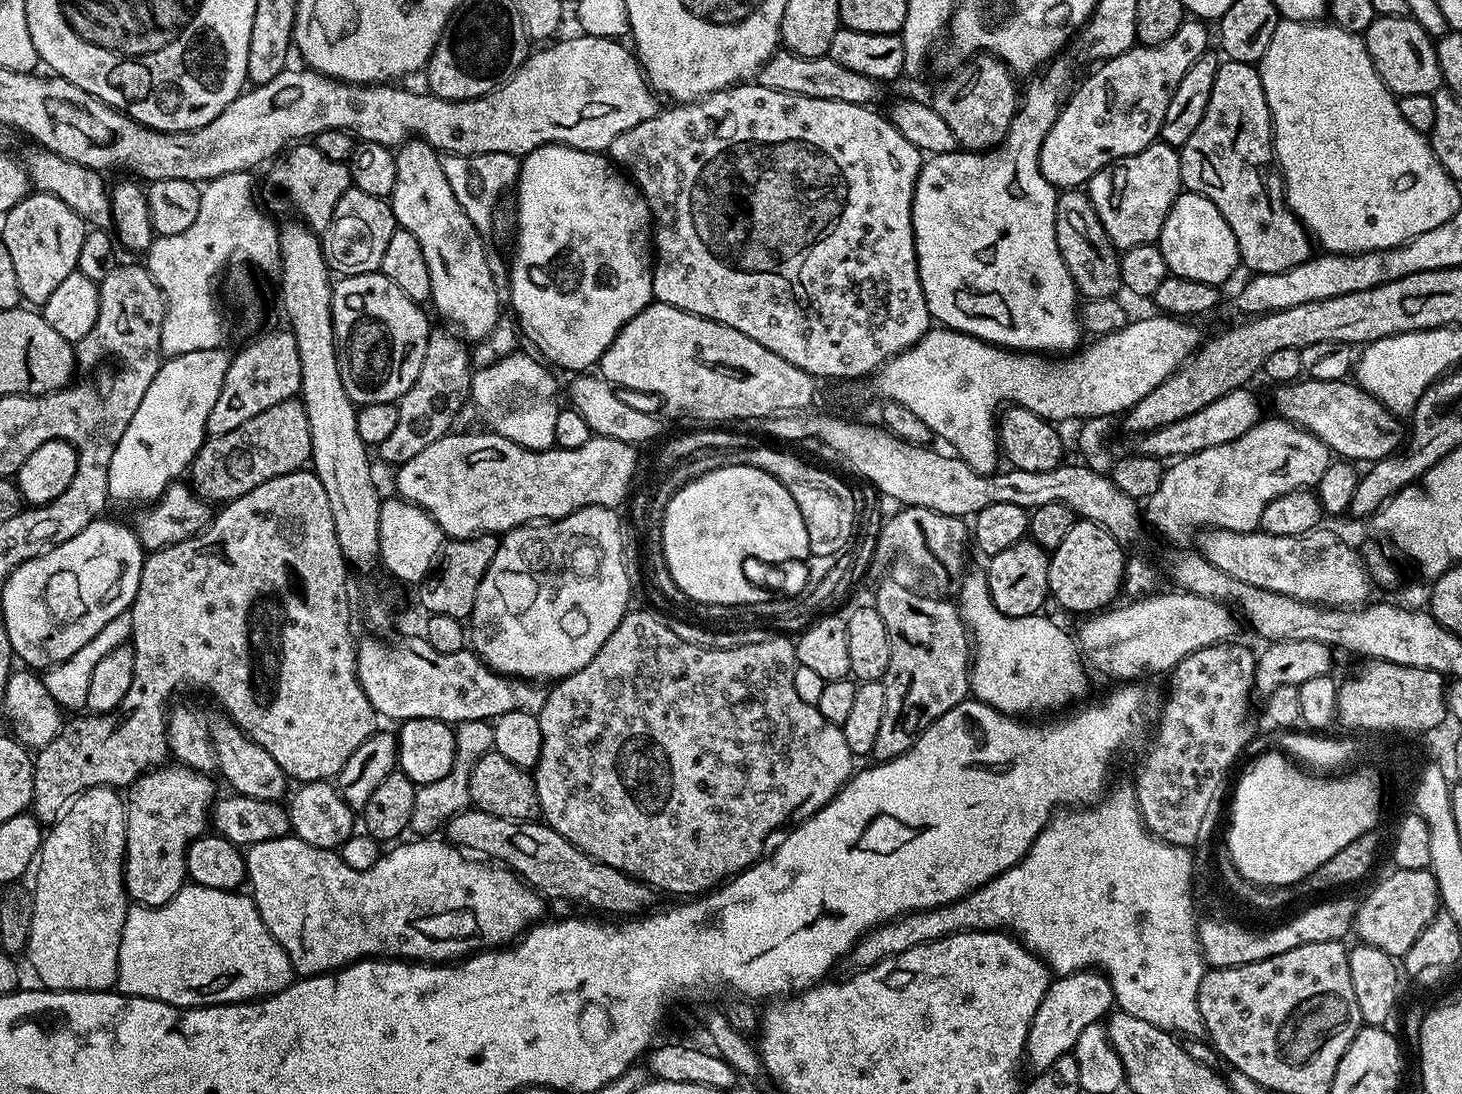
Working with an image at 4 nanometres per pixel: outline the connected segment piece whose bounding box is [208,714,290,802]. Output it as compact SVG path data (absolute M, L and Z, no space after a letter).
M220 714L216 721L213 719L209 723L208 733L214 746L219 775L224 775L225 782L232 787L229 789L235 795L277 802L285 799L286 793L289 791L290 780L285 776L282 766L278 766L278 762L274 762L274 758L265 748L255 744L248 735L237 728L233 720L229 720L227 715Z

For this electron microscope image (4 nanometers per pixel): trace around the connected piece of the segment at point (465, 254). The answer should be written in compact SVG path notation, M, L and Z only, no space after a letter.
M419 138L399 145L395 153L396 177L390 197L392 213L397 225L414 234L414 238L418 238L418 246L422 246L422 258L426 258L426 270L430 270L430 304L436 307L436 312L442 319L453 324L451 327L465 341L484 340L495 330L496 323L500 320L500 292L496 289L492 264L484 249L485 237L476 229L474 222L466 218L466 210L462 210L458 198L454 198L454 190L450 190L450 182L446 182L446 170L442 170L441 153Z

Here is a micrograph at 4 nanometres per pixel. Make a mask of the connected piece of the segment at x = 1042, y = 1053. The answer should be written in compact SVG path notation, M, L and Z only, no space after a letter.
M1085 970L1083 972L1071 972L1069 976L1056 976L1051 981L1034 1014L1034 1022L1030 1022L1028 1041L1024 1047L1027 1063L1033 1064L1033 1069L1043 1070L1048 1068L1058 1058L1069 1055L1075 1049L1082 1030L1091 1024L1099 1024L1113 1011L1114 997L1112 987L1107 976L1099 970Z

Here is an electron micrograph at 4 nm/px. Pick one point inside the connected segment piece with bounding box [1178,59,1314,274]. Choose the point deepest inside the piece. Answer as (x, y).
(1229, 158)

